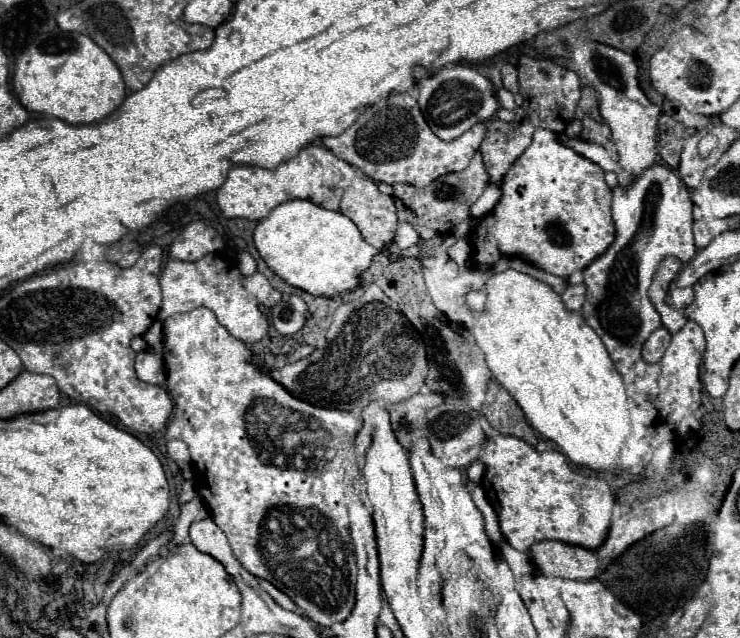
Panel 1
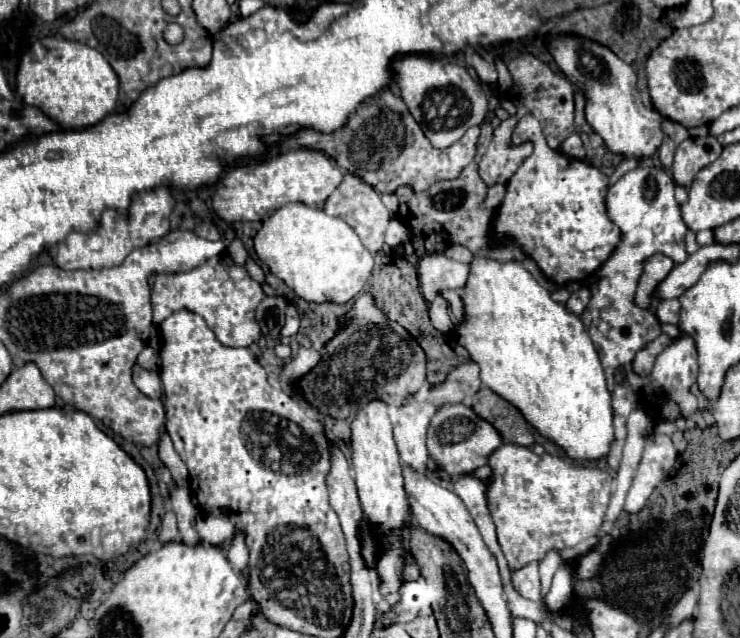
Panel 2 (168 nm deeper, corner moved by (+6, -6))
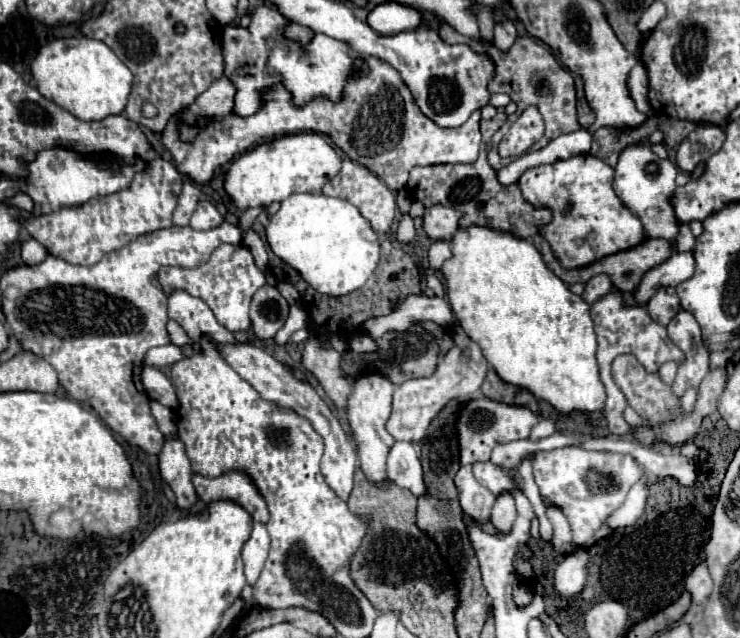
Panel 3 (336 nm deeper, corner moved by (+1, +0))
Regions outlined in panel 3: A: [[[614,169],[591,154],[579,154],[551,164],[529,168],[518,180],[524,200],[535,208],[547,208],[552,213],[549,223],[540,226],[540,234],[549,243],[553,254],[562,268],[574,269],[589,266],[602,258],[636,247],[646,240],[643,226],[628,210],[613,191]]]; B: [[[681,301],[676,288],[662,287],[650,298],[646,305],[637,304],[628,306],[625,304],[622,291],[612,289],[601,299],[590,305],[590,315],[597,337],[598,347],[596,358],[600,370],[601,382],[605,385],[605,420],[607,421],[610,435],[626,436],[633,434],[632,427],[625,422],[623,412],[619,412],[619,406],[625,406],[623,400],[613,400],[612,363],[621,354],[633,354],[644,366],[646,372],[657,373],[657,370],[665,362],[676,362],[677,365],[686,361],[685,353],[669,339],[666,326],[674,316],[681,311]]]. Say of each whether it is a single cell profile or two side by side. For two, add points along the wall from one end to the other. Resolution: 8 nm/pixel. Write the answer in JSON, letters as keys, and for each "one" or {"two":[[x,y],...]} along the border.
{"A":"one","B":{"two":[[646,305],[645,309],[647,312],[665,327]]}}

